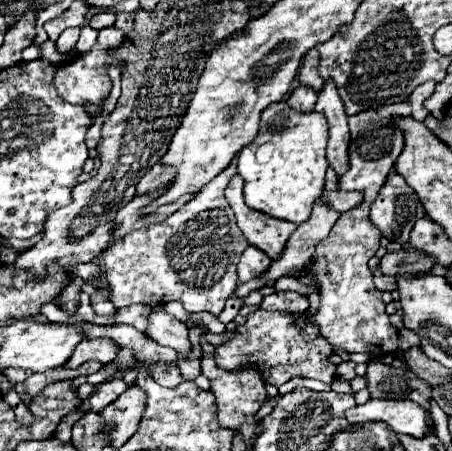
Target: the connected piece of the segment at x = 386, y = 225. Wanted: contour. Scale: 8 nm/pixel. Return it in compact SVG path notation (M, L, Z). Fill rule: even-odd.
M390 174L376 200L370 206L372 224L394 242L408 242L416 220L424 218L424 206L418 194L406 184L400 174Z

